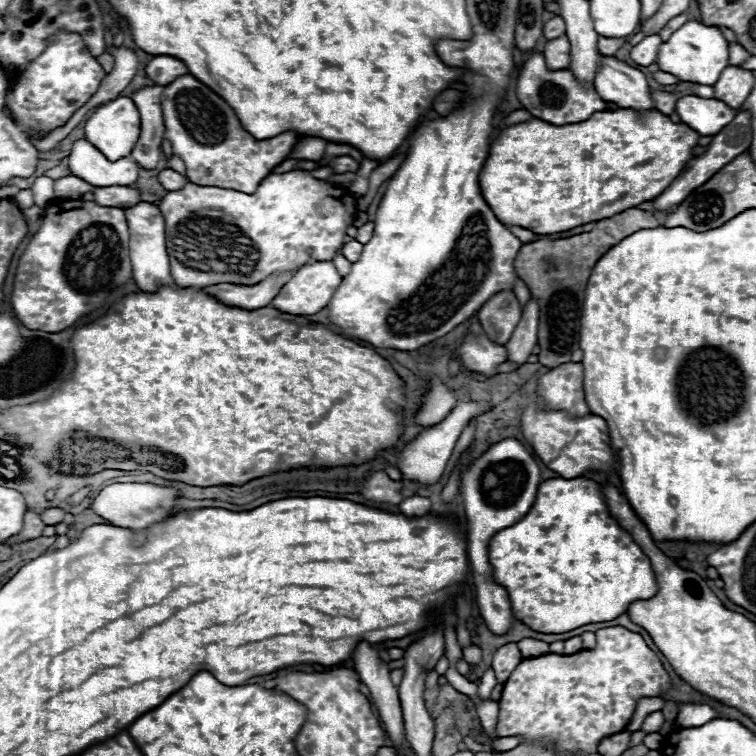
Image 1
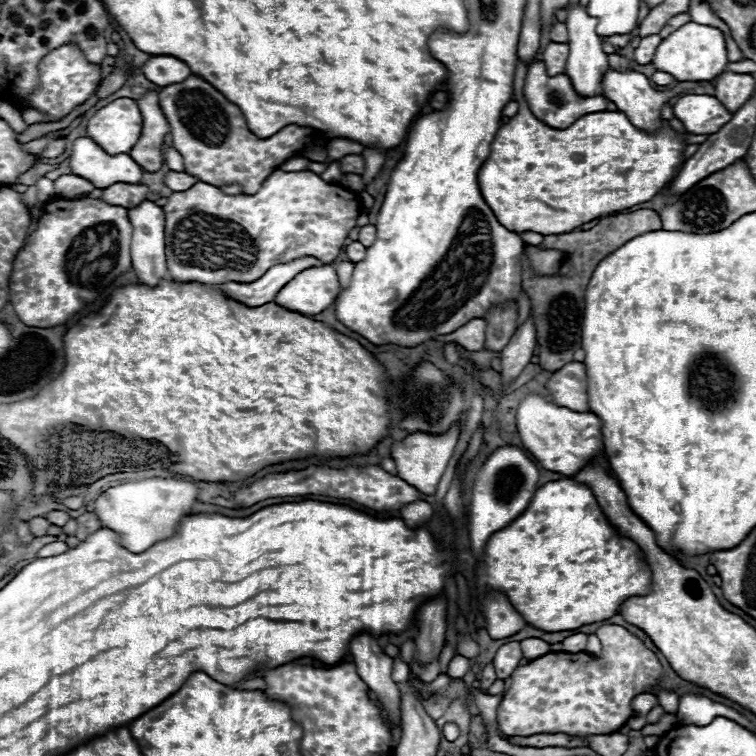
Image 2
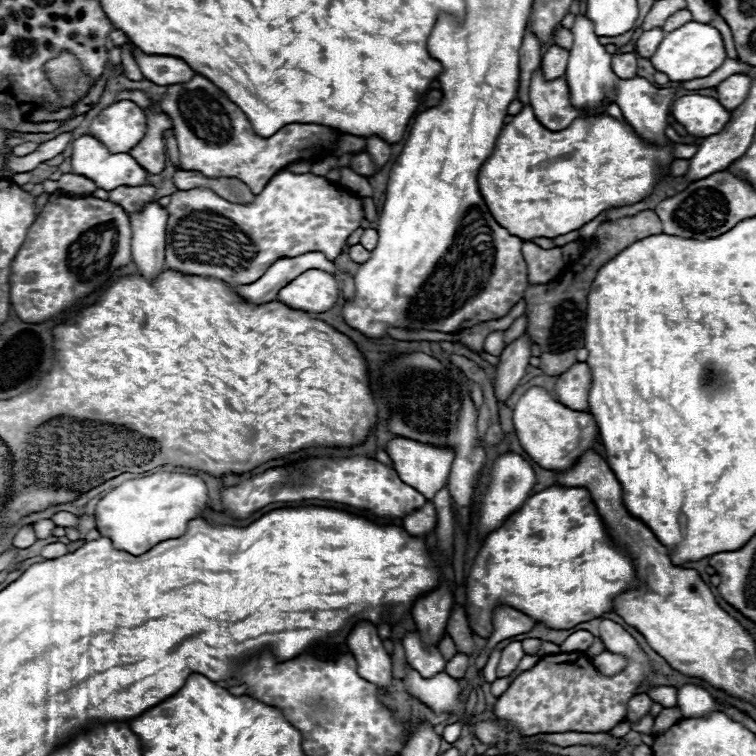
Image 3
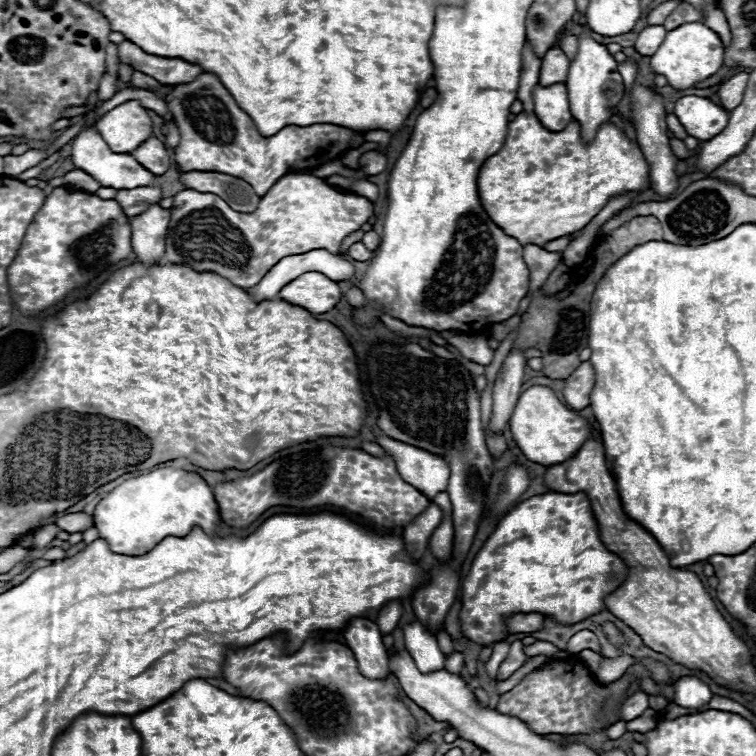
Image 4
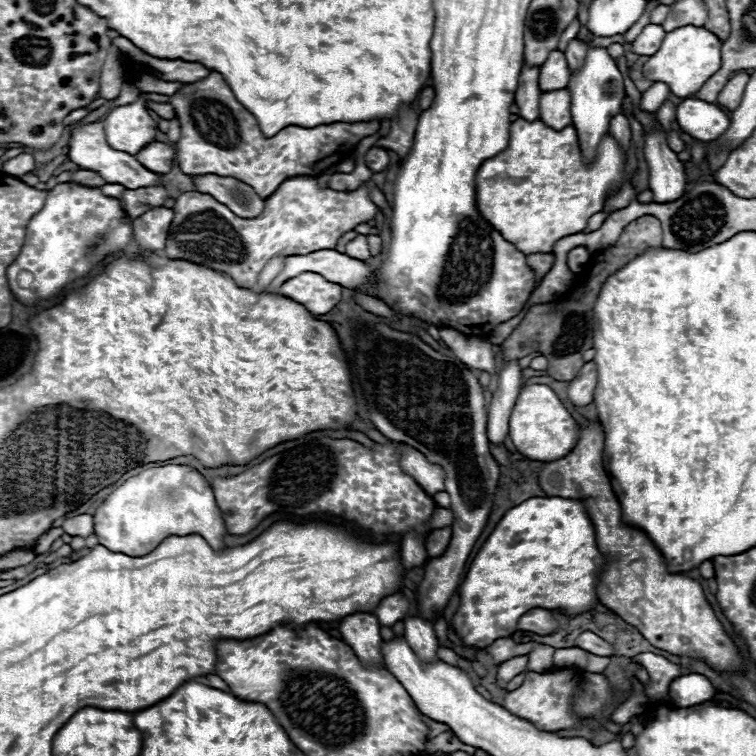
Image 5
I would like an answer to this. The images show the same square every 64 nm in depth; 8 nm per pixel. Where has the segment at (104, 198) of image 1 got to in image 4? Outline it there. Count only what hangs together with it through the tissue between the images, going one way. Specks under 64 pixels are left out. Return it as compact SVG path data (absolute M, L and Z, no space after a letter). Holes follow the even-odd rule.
M142 186L142 188L132 188L132 190L118 190L114 200L124 208L128 216L142 214L150 204L158 204L162 200L160 188L154 186Z

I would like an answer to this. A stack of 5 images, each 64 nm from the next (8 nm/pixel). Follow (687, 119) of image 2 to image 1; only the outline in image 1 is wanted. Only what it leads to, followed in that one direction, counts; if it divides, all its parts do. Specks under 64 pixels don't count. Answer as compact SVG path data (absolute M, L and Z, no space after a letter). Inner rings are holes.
M684 96L676 104L676 112L680 114L682 122L696 130L700 136L714 136L718 130L728 126L736 110L716 98L698 98L698 96Z

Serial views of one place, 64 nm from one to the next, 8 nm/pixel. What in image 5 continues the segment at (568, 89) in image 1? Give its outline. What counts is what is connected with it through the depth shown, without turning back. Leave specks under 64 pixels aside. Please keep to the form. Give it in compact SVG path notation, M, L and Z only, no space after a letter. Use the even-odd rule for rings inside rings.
M568 90L540 92L540 120L554 130L562 130L572 124Z

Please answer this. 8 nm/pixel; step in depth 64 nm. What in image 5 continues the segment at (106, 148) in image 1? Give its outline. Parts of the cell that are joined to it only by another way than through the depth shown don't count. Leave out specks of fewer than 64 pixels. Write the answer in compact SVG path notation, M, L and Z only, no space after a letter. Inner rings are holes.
M138 98L132 104L114 108L104 120L104 132L114 150L138 154L138 150L154 140L156 122L148 114L144 100Z

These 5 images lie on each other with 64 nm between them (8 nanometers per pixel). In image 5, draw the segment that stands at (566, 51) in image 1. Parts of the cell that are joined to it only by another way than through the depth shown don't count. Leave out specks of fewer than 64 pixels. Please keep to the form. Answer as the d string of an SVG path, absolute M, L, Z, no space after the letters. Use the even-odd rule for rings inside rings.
M554 50L548 60L540 66L540 88L542 90L558 90L566 88L570 80L570 68L560 50Z

